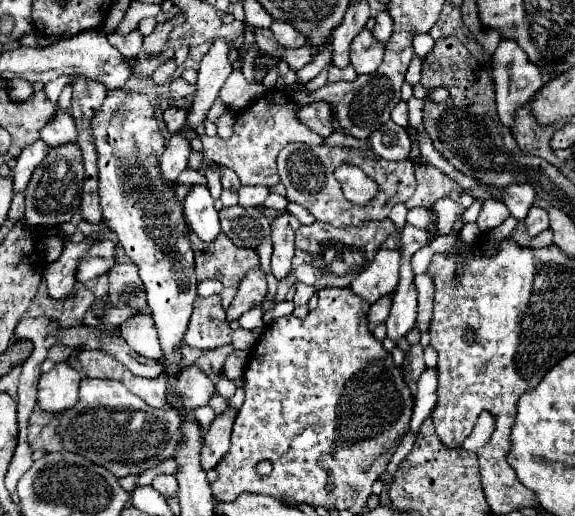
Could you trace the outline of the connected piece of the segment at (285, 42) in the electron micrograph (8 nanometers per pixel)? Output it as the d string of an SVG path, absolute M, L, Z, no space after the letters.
M273 22L271 30L275 32L275 40L285 48L301 48L307 44L305 36L297 32L297 28L293 28L289 22Z

